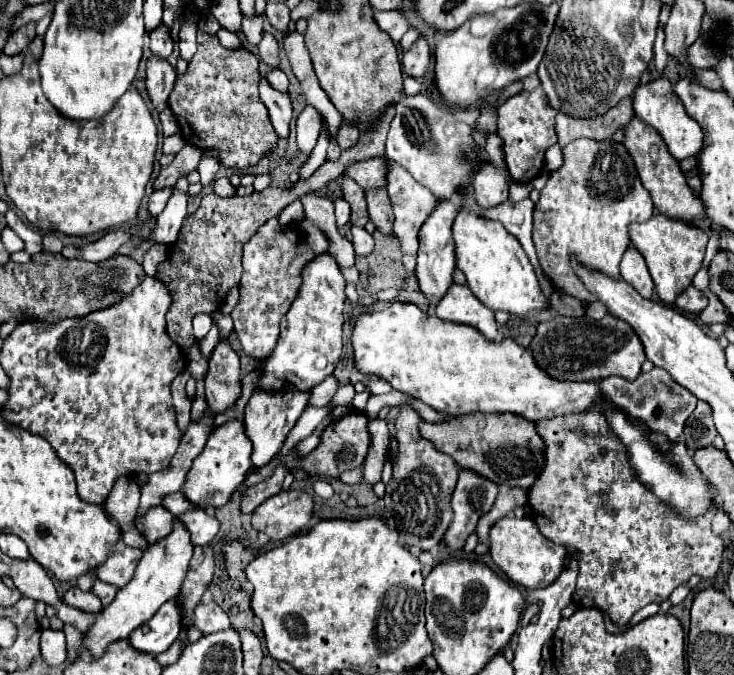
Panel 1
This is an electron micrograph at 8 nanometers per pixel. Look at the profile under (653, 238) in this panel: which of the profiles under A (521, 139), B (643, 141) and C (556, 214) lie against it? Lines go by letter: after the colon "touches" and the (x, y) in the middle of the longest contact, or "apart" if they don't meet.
A: apart
B: touches (675, 218)
C: touches (632, 224)

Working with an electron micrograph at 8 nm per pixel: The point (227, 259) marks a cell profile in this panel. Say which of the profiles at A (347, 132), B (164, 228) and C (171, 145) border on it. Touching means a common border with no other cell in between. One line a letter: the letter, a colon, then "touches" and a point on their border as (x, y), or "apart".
A: touches (356, 142)
B: touches (179, 230)
C: apart

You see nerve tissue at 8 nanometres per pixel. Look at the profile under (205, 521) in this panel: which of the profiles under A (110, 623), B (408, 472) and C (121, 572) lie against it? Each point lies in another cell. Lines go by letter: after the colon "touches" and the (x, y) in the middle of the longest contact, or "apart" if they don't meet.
A: touches (187, 531)
B: apart
C: apart

